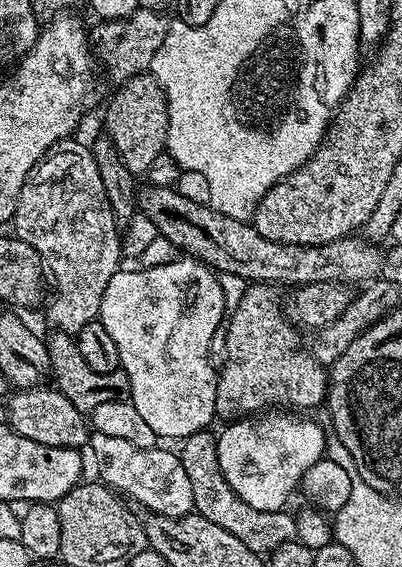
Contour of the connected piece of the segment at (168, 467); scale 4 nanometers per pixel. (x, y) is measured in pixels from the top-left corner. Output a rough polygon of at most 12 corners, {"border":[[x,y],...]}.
{"border":[[89,435],[99,481],[178,517],[194,490],[175,451]]}

